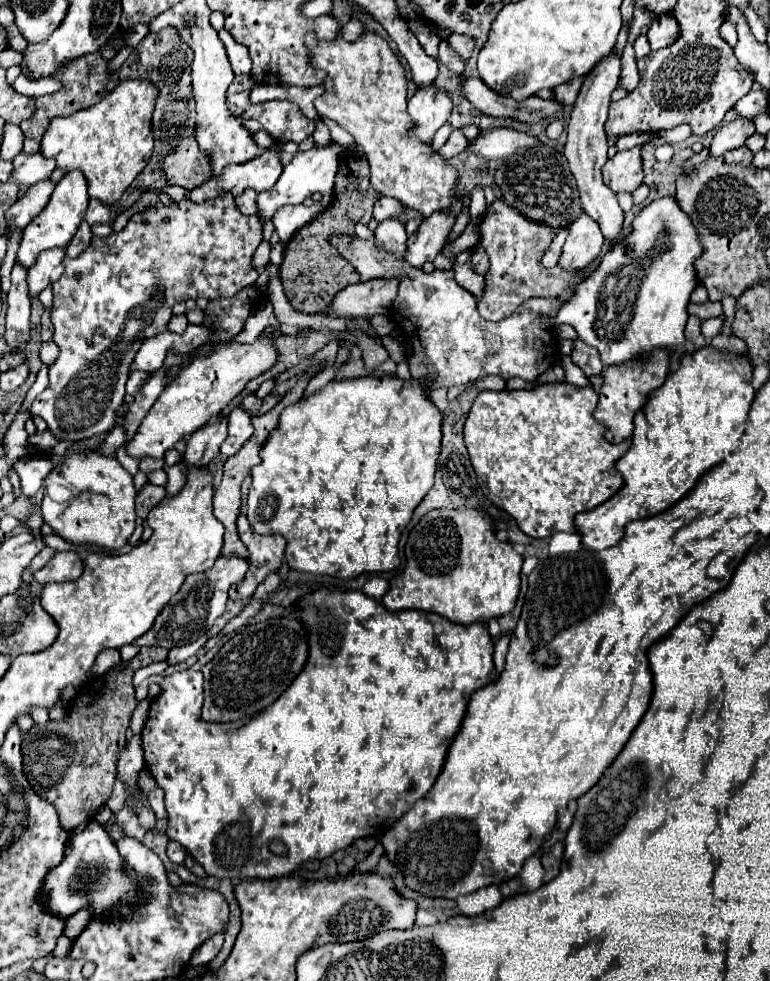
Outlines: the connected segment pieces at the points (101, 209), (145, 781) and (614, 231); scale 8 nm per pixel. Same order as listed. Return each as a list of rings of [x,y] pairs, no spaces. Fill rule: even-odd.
[[[91,198],[89,200],[89,208],[85,212],[85,220],[87,224],[107,224],[109,222],[109,206],[103,206],[99,200]]]
[[[143,770],[143,772],[139,772],[139,786],[143,788],[145,794],[151,794],[157,788],[157,782],[155,782],[155,778],[147,770]]]
[[[611,52],[607,58],[603,58],[585,80],[577,102],[573,104],[571,120],[569,120],[569,132],[565,142],[565,158],[569,162],[569,168],[577,180],[579,196],[581,196],[581,208],[599,224],[605,240],[609,244],[619,244],[623,240],[623,210],[617,202],[617,196],[603,184],[601,170],[607,162],[607,148],[617,142],[615,136],[605,136],[603,124],[607,120],[607,108],[611,102],[611,92],[619,84],[619,72],[621,72],[621,58]],[[609,142],[609,146],[607,146]]]

